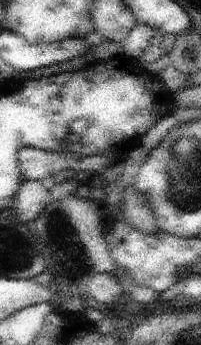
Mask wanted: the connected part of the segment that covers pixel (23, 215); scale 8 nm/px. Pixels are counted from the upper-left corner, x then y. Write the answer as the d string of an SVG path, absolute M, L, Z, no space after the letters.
M24 180L16 194L16 205L22 223L33 222L51 199L50 191L41 181Z

